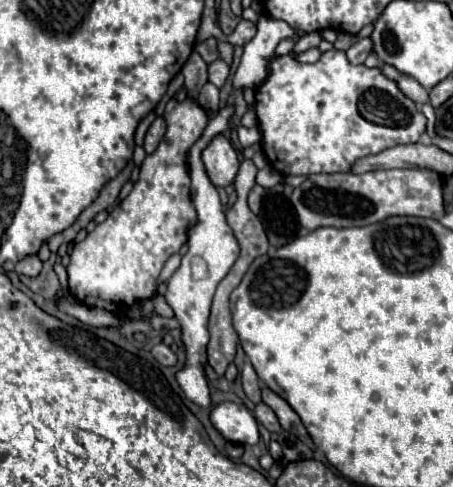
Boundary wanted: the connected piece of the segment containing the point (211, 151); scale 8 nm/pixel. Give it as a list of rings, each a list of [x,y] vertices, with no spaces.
[[[215,135],[209,145],[201,151],[201,161],[215,187],[225,187],[233,183],[239,167],[239,157],[225,135]]]

